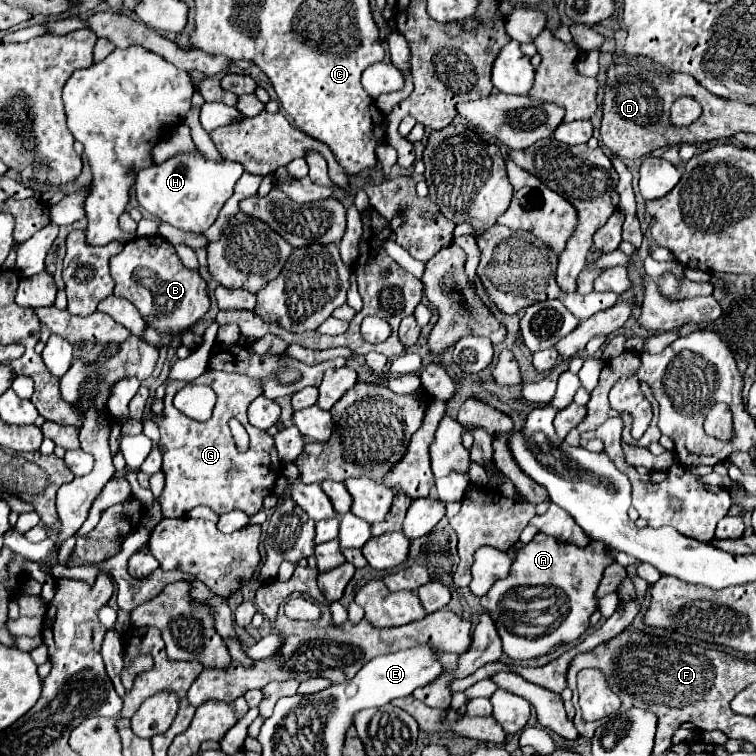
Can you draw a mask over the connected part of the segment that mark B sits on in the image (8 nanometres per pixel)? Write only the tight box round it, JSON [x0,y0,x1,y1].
[111,236,209,332]

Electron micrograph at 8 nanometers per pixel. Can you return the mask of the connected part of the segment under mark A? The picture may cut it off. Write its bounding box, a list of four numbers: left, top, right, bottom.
[481,532,615,660]

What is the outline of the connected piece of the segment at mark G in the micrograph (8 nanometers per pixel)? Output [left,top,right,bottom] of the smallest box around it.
[155,370,281,518]

